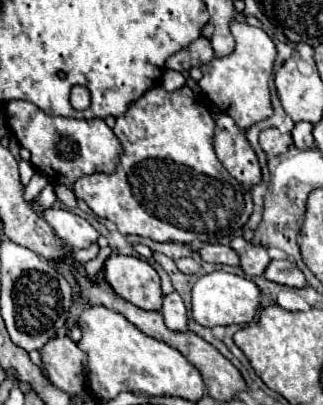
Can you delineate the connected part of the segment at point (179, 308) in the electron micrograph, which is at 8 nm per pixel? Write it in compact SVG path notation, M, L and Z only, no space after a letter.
M171 292L163 298L161 314L163 314L169 330L177 330L177 332L187 330L187 310L185 310L185 304L177 292Z

